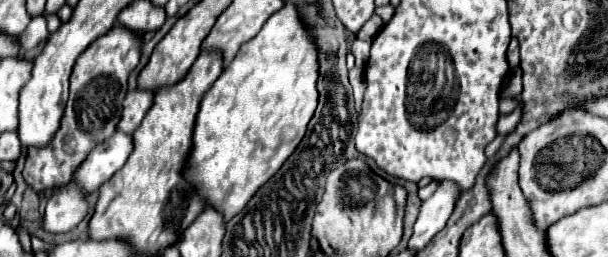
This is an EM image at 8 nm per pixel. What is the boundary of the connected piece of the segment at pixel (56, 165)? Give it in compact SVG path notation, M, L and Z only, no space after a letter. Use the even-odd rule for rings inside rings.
M115 23L105 35L97 37L79 55L79 59L73 67L73 75L71 75L71 95L69 95L69 101L67 101L67 107L65 107L65 113L63 113L63 119L61 119L61 129L57 131L51 145L47 145L45 149L37 149L37 147L29 149L27 163L25 163L25 169L23 169L23 177L25 177L27 185L31 185L37 193L41 193L45 189L65 187L71 181L75 167L85 159L85 155L97 143L103 143L105 139L109 139L109 135L115 133L115 125L121 119L121 103L123 103L125 93L127 93L127 77L137 67L139 57L141 57L141 35L127 29L121 23Z

